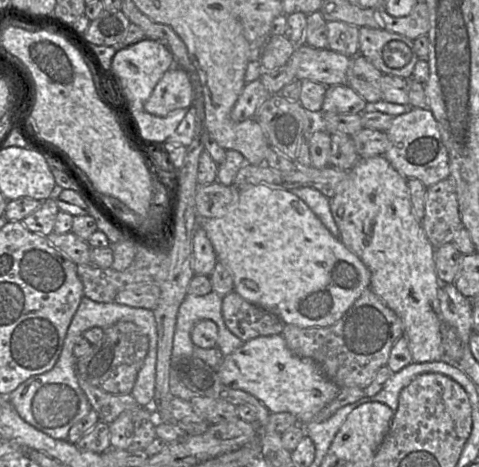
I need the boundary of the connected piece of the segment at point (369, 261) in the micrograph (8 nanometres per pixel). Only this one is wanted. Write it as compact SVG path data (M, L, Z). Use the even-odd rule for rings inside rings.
M383 156L361 157L360 160L348 170L347 187L340 193L335 194L329 199L330 210L339 230L339 240L354 254L356 254L370 271L370 288L382 300L382 302L393 310L401 319L404 334L408 341L408 347L413 362L423 363L430 361L441 361L443 356L441 325L443 323L440 311L438 292L441 282L436 274L434 264L435 247L428 240L421 222L413 214L413 208L410 200L410 192L407 186L407 178L399 173Z

